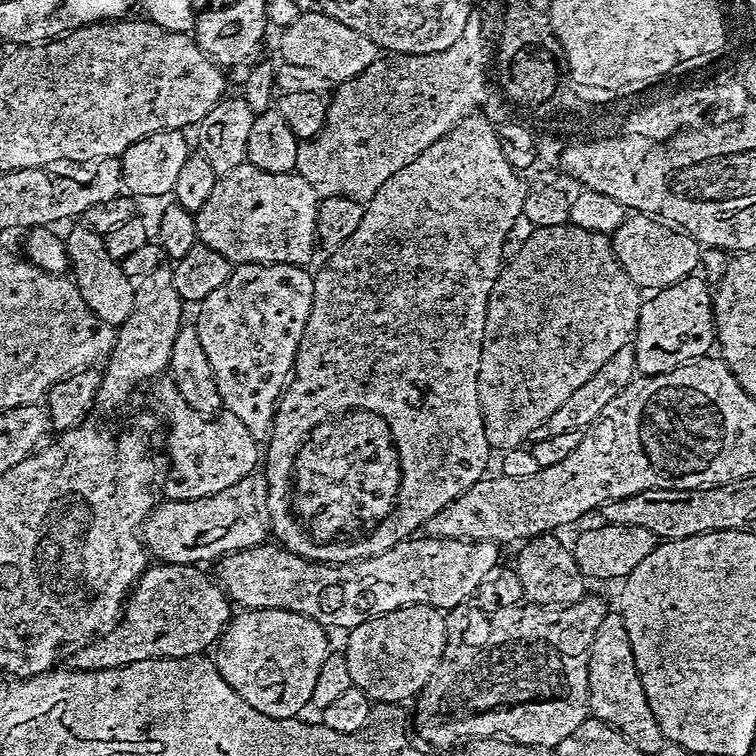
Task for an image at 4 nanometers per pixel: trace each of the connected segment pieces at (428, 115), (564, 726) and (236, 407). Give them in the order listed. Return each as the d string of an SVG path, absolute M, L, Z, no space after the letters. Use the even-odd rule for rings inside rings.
M454 42L454 46L450 46L450 50L442 50L434 54L422 54L421 56L397 55L395 58L376 59L366 71L354 78L343 81L331 93L328 100L328 121L324 124L324 129L322 129L319 135L312 140L305 140L301 143L298 150L296 171L300 173L302 178L306 178L306 182L310 182L310 186L314 186L317 197L346 196L351 200L359 200L361 202L371 200L373 194L391 176L398 174L398 170L402 170L402 166L414 162L414 158L418 158L418 154L422 154L422 150L434 146L434 142L438 142L447 132L451 131L457 124L461 124L465 118L473 115L479 109L476 107L488 96L488 71L490 71L490 64L484 61L484 56L480 56L480 64L464 64L464 48L460 48L460 44L457 44L457 42Z
M592 594L585 595L584 599L576 604L538 604L535 602L524 602L514 608L481 608L479 603L465 602L456 608L447 609L444 625L446 626L446 646L442 658L438 662L438 670L432 681L422 691L416 704L416 728L420 736L428 744L436 748L455 749L457 746L467 745L473 740L487 740L489 738L503 738L512 741L513 744L531 744L533 748L555 750L557 746L578 726L582 726L590 719L588 699L588 659L594 642L594 636L598 634L598 626L602 626L604 617L610 611L598 597Z
M242 264L233 267L230 278L198 304L200 313L194 327L206 349L206 358L210 358L210 366L214 366L223 411L234 414L234 418L254 434L257 442L267 441L272 434L280 397L290 383L306 324L310 322L314 276L308 271L307 267L298 264Z

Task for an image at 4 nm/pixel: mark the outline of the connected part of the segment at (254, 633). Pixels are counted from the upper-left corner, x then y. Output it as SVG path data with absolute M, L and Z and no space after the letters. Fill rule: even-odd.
M240 610L229 620L218 641L214 652L216 668L254 710L275 720L291 720L312 703L322 662L326 662L330 651L328 636L321 624L297 612Z

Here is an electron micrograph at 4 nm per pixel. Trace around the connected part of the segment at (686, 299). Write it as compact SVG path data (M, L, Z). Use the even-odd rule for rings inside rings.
M699 275L687 276L685 280L674 282L670 286L653 291L652 296L643 301L636 323L636 335L634 347L636 350L636 371L646 376L657 376L663 372L669 372L675 368L681 368L684 364L690 364L694 360L707 357L708 352L713 351L716 344L716 315L712 312L714 299L713 289L708 288L707 279L699 280Z

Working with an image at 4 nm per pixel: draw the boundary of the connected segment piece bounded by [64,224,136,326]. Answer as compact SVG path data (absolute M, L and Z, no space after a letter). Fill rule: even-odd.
M82 224L74 227L64 238L71 279L75 280L77 290L82 294L86 306L94 310L102 322L119 326L125 324L134 311L136 284L123 273L121 261L110 258L106 250L105 237L94 228Z

